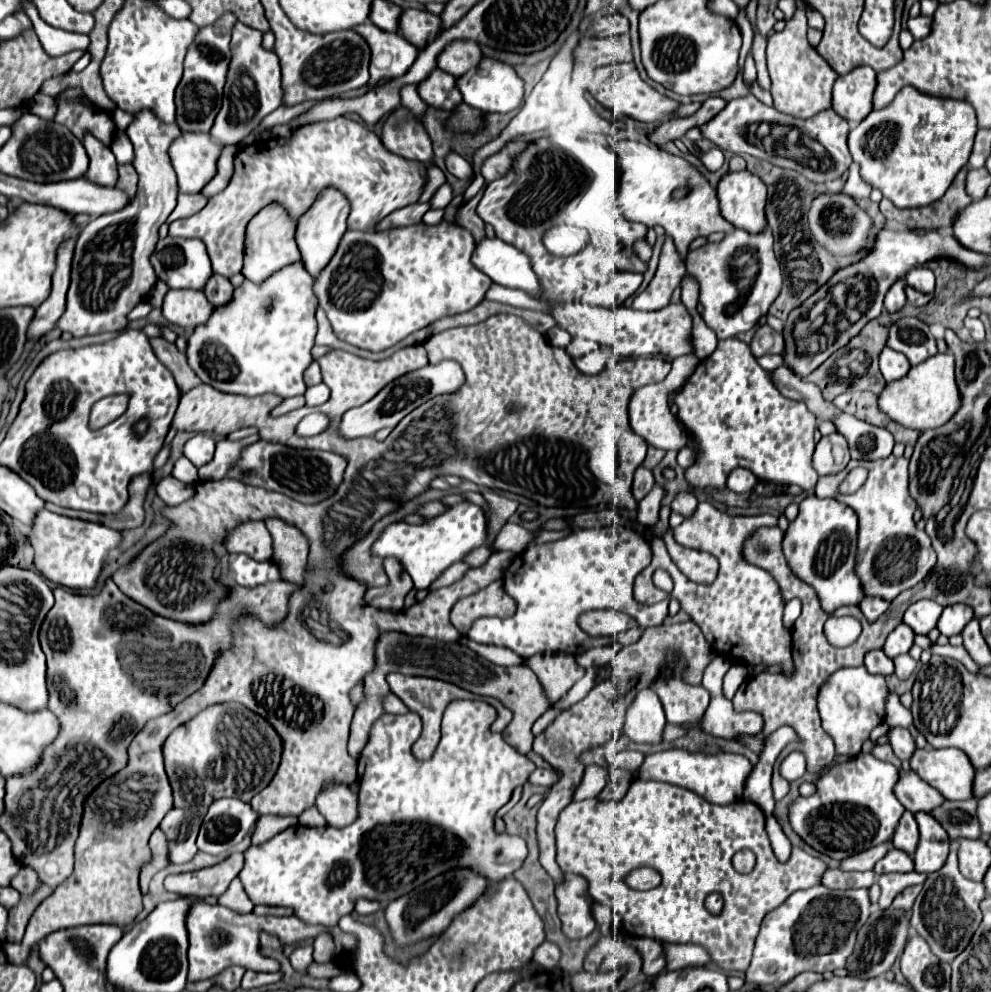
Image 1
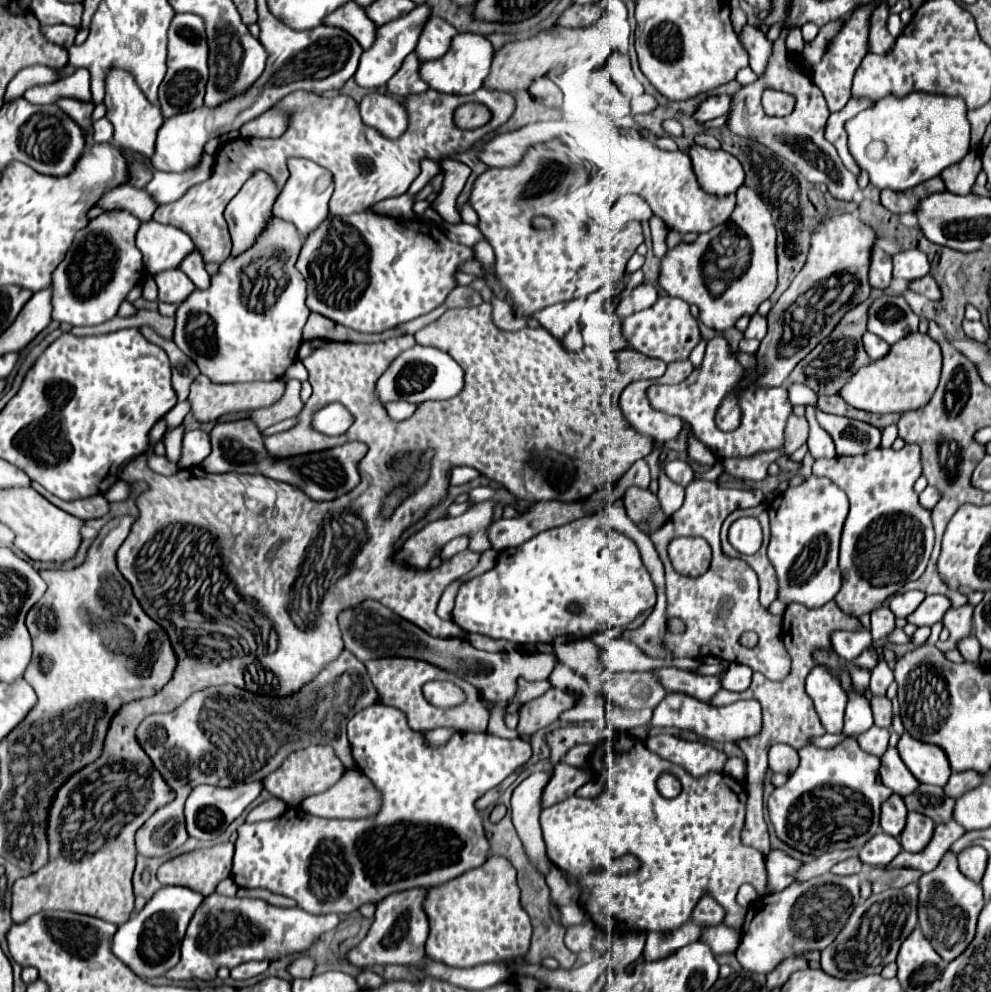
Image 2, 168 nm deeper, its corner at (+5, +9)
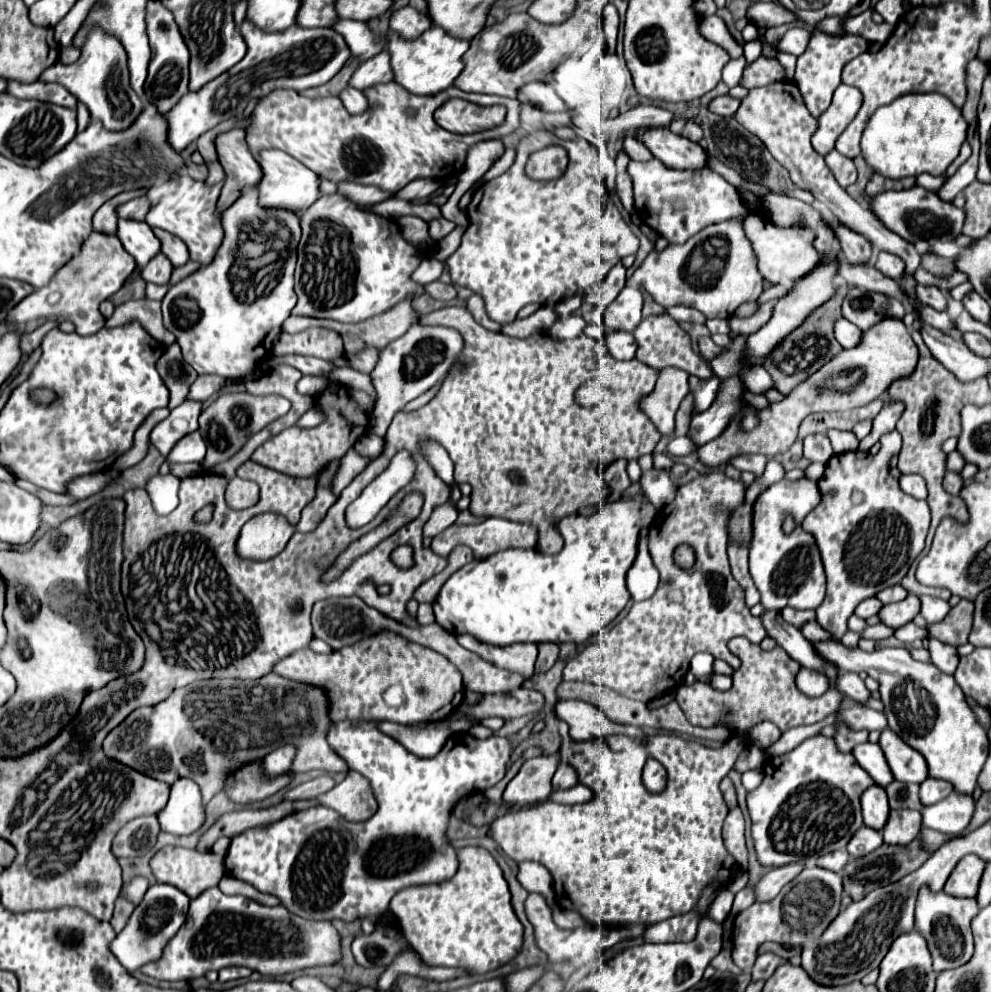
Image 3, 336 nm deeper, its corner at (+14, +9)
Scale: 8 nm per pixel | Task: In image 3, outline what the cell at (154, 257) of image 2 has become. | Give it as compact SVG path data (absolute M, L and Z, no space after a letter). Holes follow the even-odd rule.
M118 221L118 237L124 249L136 259L136 265L142 269L154 255L160 253L160 241L156 239L154 231L144 221Z

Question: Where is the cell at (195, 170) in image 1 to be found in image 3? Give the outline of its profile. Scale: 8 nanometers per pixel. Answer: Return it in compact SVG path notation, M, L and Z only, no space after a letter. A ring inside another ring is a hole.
M246 19L240 31L248 45L246 57L230 71L204 85L198 93L184 95L184 99L180 99L180 103L166 113L168 143L174 151L184 151L192 141L214 129L218 123L234 115L242 115L248 101L264 97L274 89L304 91L328 83L350 57L344 37L334 29L304 29L300 25L292 25L280 33L266 33Z

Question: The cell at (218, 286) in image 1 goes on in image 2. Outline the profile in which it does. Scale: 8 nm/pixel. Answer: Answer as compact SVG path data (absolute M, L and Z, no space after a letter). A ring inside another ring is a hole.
M191 251L179 265L179 269L195 283L197 289L207 289L209 287L209 273L205 271L203 259L199 255L199 251Z

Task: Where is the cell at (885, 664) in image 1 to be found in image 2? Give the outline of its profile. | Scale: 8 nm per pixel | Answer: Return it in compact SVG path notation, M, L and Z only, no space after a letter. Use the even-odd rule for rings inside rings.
M833 631L831 633L833 651L847 661L853 661L857 655L861 655L861 651L869 647L869 643L871 643L869 631Z

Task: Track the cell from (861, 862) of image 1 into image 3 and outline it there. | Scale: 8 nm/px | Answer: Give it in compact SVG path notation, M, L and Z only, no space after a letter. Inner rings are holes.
M806 861L782 865L782 867L774 867L772 871L768 871L756 883L756 897L758 897L758 901L770 901L770 899L774 899L780 893L780 889L786 883L790 883L790 879L794 879L804 867L806 867Z

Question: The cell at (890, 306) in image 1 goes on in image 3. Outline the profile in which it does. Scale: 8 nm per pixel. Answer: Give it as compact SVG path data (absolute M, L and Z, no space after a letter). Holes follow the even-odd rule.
M834 227L834 231L840 239L844 257L850 265L858 265L858 263L868 263L870 265L872 263L874 249L872 249L870 241L866 241L860 233L850 231L848 227Z

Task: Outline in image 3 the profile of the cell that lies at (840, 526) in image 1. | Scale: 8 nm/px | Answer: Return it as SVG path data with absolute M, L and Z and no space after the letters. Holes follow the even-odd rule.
M802 477L796 481L788 481L782 479L780 483L768 487L754 503L754 539L750 543L750 575L756 583L756 589L762 595L762 605L766 611L780 611L784 607L794 607L794 609L816 609L826 595L826 573L822 567L822 557L818 555L818 545L814 543L814 535L808 535L808 531L804 531L802 527L802 519L814 509L818 507L820 501L820 491L818 491L818 483ZM786 515L790 515L798 527L794 527L794 531L790 535L786 535L782 531L782 519L786 519Z

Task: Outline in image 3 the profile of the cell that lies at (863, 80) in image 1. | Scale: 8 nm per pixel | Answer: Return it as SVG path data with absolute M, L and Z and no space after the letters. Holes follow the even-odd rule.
M816 31L808 43L808 49L804 51L804 55L798 57L798 65L796 65L796 73L794 73L794 83L798 85L798 89L802 91L802 97L806 101L808 111L818 117L832 99L832 93L836 91L836 87L840 85L840 73L842 67L858 57L860 53L868 51L868 41L860 35L822 35L820 31Z

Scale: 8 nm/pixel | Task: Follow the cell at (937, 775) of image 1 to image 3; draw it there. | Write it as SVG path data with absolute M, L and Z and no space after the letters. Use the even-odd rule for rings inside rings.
M890 729L882 731L880 747L886 755L886 761L888 761L896 781L920 785L928 779L926 759L922 759L922 755L916 753L908 743L902 743L902 739L898 735L894 735L894 731L890 731Z

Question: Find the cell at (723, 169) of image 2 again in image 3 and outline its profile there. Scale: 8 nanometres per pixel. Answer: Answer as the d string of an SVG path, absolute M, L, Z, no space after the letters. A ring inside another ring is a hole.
M642 129L638 139L672 169L708 169L708 151L686 137L674 135L670 129Z

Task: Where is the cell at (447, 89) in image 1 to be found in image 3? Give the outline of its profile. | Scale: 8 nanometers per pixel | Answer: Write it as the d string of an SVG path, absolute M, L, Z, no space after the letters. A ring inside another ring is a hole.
M380 53L356 67L356 71L350 79L350 85L354 89L366 91L368 87L374 87L378 83L390 83L390 81L394 81L394 73L390 67L390 55Z

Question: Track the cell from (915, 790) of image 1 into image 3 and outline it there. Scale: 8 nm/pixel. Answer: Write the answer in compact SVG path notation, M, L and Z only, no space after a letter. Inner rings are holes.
M864 743L854 747L852 755L856 757L856 761L860 763L860 767L864 771L868 771L868 775L880 785L886 787L890 781L894 781L894 777L890 775L890 765L886 763L886 757L880 749L880 745L874 743Z

